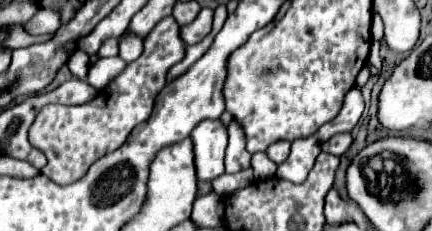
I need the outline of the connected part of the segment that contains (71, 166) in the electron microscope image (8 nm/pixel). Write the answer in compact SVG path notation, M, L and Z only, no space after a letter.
M173 16L163 18L145 38L143 54L129 62L127 68L91 102L81 106L43 106L29 128L31 146L39 148L47 156L47 166L41 174L47 174L47 178L57 184L71 184L87 172L95 158L119 148L127 140L129 132L151 116L155 96L167 84L165 76L169 68L183 58L185 42L181 40L179 24Z

